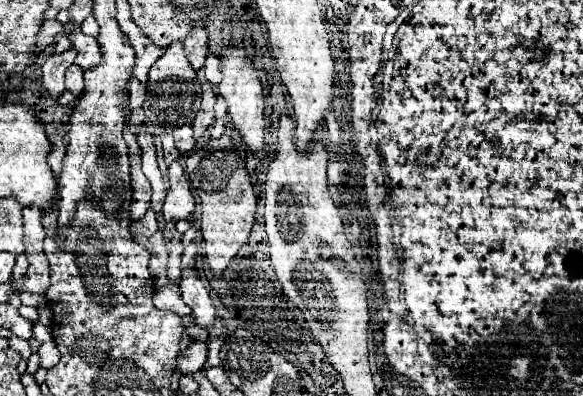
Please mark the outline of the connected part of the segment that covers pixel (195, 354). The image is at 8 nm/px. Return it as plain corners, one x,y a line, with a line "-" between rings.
192,342
192,346
178,356
176,360
176,370
182,372
182,374
194,374
198,370
204,368
206,364
206,358
208,358
208,346
206,342

